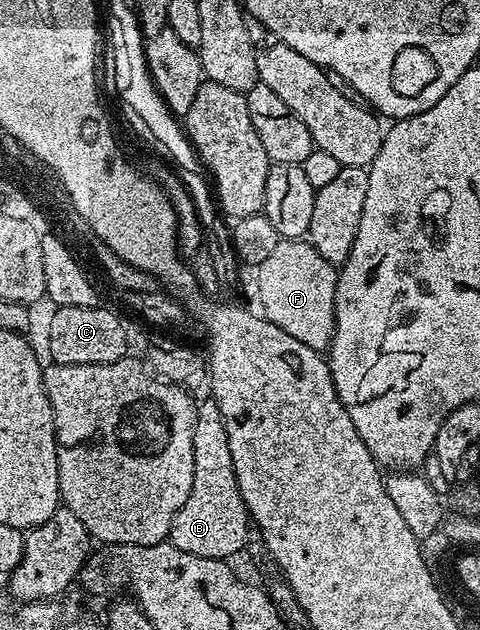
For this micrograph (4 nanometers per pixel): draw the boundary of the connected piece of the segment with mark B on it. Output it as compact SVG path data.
M211 398L197 404L197 421L193 435L193 481L187 502L175 514L171 522L168 543L187 550L187 554L199 554L199 558L225 560L227 556L246 547L245 539L251 529L251 517L245 507L239 482L235 478L235 466L231 462L231 446L227 438L227 426L219 406Z

